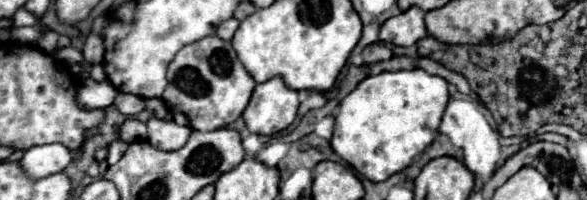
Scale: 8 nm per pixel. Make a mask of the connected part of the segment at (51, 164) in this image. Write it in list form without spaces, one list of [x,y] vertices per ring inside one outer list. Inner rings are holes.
[[[63,144],[33,146],[19,162],[31,178],[43,178],[55,172],[63,172],[71,162],[71,150]]]

